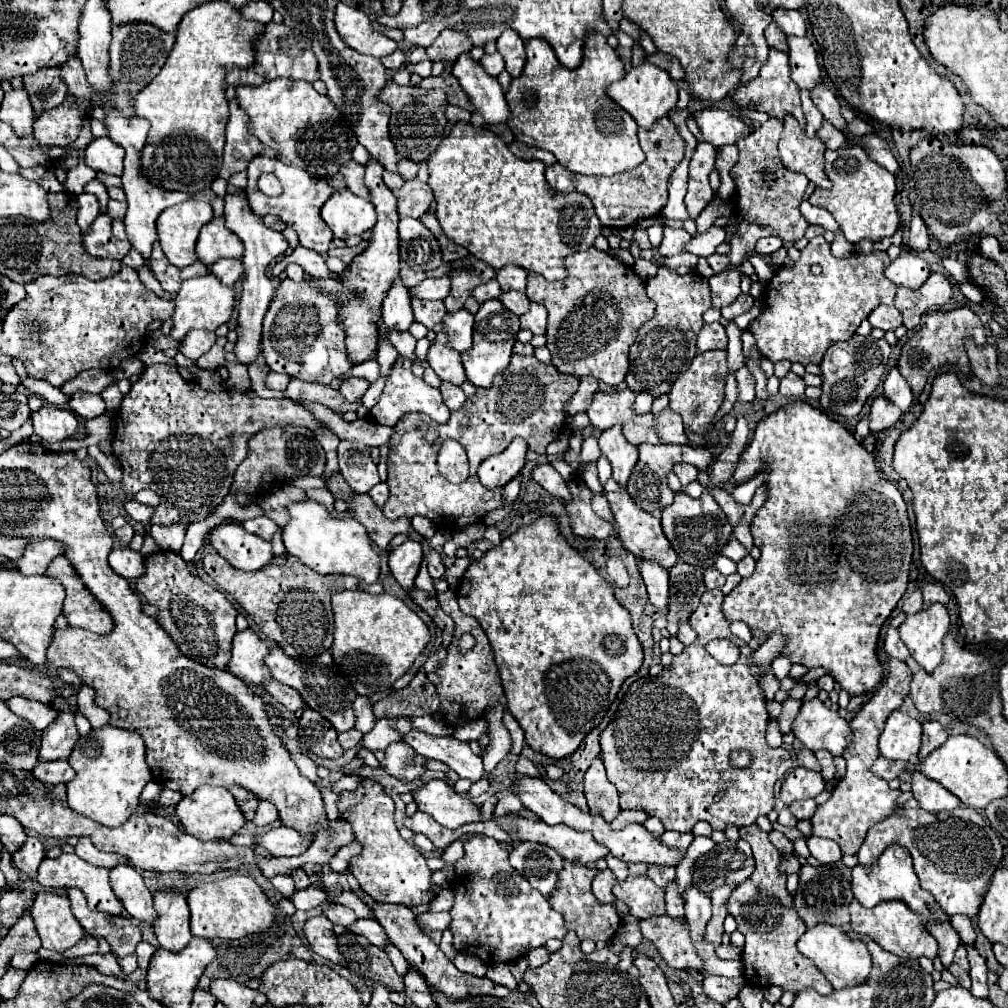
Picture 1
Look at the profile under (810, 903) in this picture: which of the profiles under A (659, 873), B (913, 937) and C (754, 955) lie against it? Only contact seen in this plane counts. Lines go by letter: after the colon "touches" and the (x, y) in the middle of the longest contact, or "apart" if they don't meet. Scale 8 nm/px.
A: apart
B: touches (850, 912)
C: touches (797, 913)

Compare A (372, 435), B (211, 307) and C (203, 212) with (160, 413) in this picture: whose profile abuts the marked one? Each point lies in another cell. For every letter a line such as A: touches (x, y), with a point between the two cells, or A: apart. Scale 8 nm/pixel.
A: touches (313, 414)
B: apart
C: apart

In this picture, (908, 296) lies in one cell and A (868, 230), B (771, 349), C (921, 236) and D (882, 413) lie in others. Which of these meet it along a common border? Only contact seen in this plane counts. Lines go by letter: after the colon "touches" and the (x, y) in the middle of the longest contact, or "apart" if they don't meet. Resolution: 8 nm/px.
A: apart
B: touches (895, 295)
C: apart
D: apart

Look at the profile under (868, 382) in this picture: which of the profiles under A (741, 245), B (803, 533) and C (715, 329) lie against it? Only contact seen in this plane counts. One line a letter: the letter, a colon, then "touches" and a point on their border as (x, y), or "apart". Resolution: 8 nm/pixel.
A: apart
B: touches (824, 412)
C: apart

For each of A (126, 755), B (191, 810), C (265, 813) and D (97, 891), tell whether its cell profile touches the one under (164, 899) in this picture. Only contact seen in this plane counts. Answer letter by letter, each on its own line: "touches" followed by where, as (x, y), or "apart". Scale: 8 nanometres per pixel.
A: apart
B: apart
C: apart
D: apart

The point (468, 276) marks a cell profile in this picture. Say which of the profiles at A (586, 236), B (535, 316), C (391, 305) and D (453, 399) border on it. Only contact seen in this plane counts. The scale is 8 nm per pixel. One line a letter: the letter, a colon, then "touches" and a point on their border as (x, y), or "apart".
A: touches (484, 262)
B: apart
C: apart
D: apart

